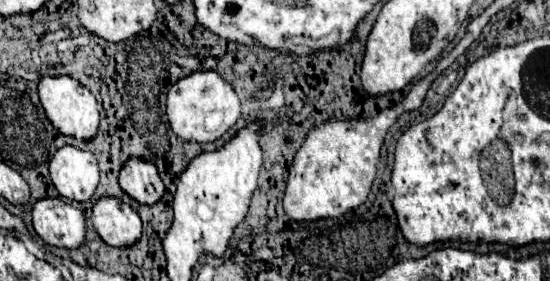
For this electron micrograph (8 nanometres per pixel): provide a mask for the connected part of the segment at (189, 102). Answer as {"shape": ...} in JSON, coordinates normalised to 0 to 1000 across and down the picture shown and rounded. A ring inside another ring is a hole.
{"shape":[[[389,246],[353,253],[316,295],[305,324],[305,431],[313,466],[335,502],[382,509],[407,480],[436,416],[436,352],[425,310]]]}

